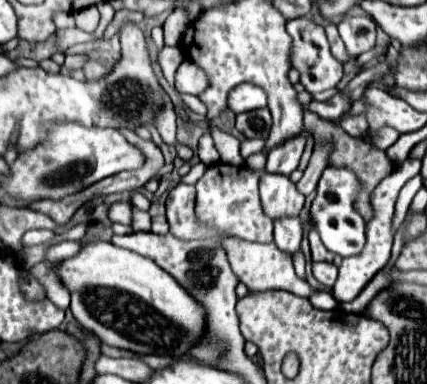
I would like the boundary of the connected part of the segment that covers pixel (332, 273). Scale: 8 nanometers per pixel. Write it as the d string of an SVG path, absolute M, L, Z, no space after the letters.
M314 263L312 273L314 273L316 281L322 283L324 287L332 287L338 277L338 269L332 263Z

